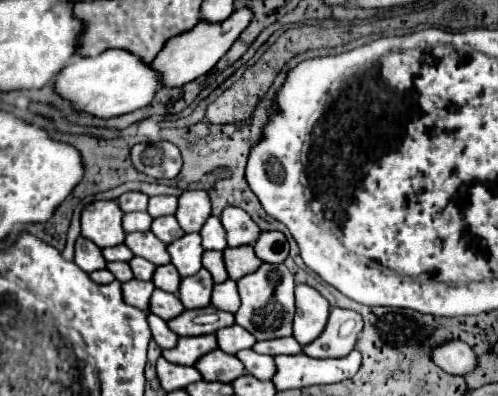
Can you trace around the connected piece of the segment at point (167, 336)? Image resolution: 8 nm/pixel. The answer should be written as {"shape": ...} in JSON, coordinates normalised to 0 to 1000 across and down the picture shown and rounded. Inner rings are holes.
{"shape":[[[301,790],[301,795],[297,795],[297,816],[301,816],[301,826],[305,826],[309,861],[317,866],[321,881],[345,881],[345,876],[353,871],[357,846],[337,831],[337,821],[333,821],[329,806],[321,806],[317,795],[305,795],[305,790]]]}

